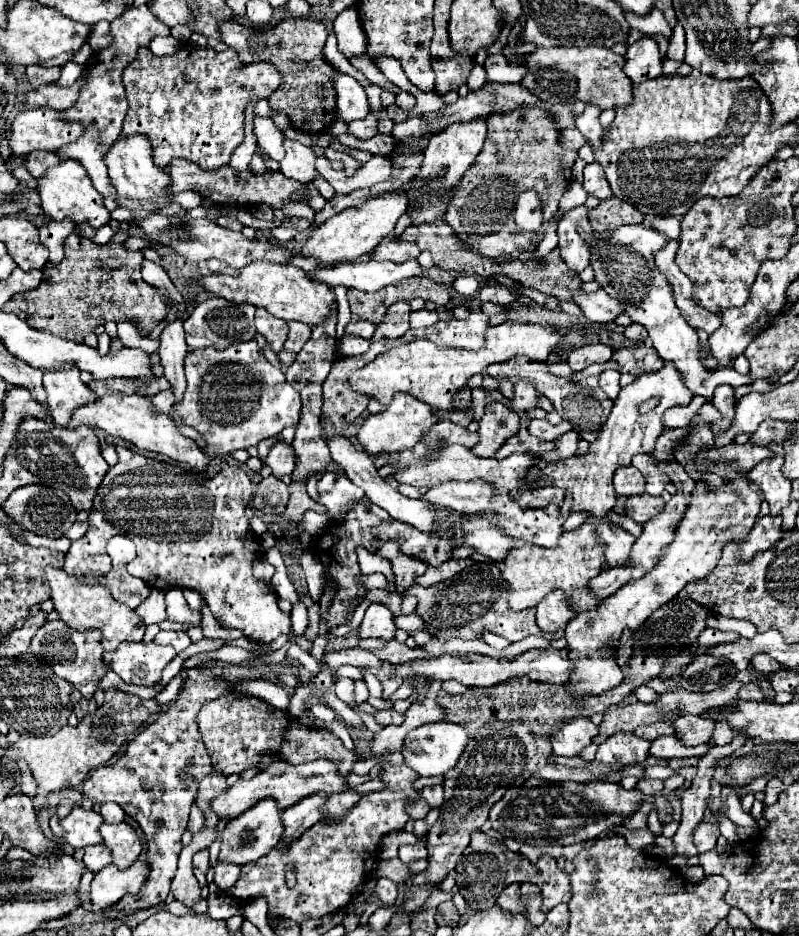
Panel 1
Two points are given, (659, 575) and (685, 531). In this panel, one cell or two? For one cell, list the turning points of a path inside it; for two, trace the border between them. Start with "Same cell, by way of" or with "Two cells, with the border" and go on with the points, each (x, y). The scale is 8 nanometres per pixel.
Same cell, by way of (675, 555)

